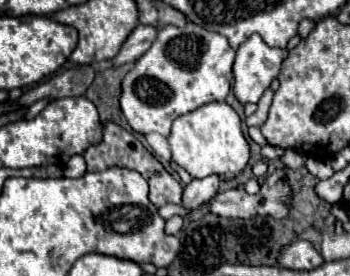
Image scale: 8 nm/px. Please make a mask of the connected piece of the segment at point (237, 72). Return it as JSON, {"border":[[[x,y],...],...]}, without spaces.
{"border":[[[260,35],[248,37],[236,49],[236,61],[232,67],[236,99],[242,105],[258,103],[262,93],[270,87],[272,79],[278,77],[284,57],[284,49],[268,47]]]}

